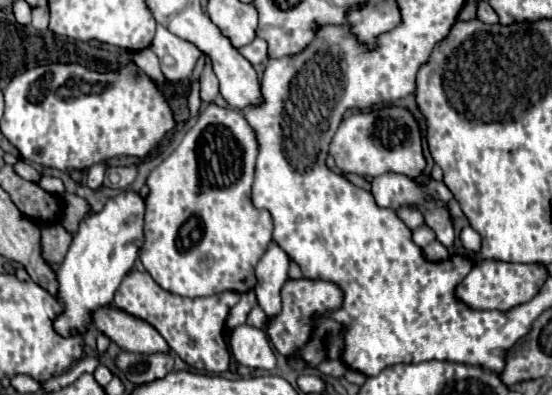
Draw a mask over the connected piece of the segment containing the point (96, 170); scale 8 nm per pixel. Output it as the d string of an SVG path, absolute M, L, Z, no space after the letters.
M98 163L98 165L92 165L90 171L88 171L88 187L90 189L100 189L102 185L102 179L104 179L104 165Z

